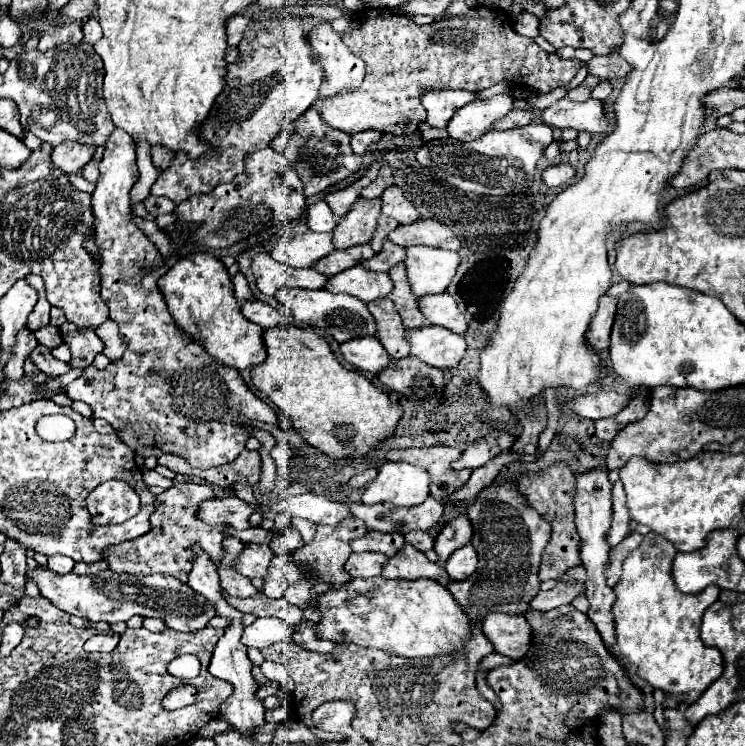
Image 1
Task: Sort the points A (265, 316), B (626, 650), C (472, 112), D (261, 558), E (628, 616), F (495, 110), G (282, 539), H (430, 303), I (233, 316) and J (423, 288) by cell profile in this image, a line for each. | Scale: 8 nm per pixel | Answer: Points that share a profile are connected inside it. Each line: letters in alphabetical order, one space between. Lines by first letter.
A
B E
C F
D
G
H
I
J

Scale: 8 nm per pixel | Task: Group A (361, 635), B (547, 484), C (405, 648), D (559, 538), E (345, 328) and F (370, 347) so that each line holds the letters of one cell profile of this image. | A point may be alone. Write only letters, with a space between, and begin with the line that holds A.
A C
B D
E
F

